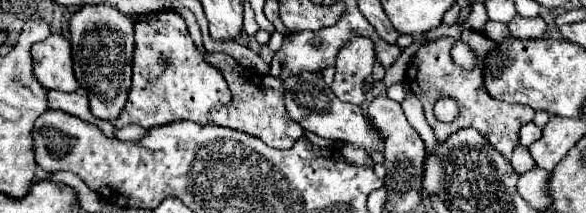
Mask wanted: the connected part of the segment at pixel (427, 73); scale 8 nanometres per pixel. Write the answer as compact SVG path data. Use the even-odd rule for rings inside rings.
M440 38L436 42L420 46L420 50L414 54L414 58L410 60L410 66L406 70L406 82L410 84L414 96L422 102L426 120L432 126L436 140L446 140L452 132L472 126L478 132L482 132L490 140L490 144L494 144L506 158L510 158L514 146L518 144L520 126L526 122L532 122L534 110L524 104L508 104L508 102L492 100L492 96L488 96L488 90L484 88L484 76L482 76L484 68L480 68L480 62L476 62L476 66L472 70L464 70L452 62L450 50L454 44L456 44L454 38ZM438 96L452 96L458 100L460 116L454 122L444 124L444 122L436 120L432 106Z

